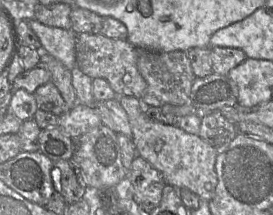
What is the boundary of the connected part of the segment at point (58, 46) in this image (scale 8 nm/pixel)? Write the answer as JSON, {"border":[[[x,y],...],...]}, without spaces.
{"border":[[[36,19],[21,21],[27,21],[29,27],[38,37],[43,51],[47,51],[70,71],[76,67],[76,33],[72,30],[46,26]]]}

